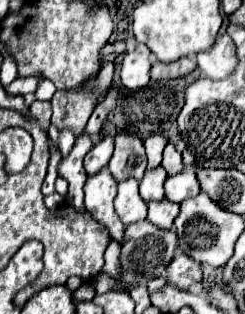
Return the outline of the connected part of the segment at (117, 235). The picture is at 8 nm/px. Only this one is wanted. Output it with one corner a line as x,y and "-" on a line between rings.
102,168
98,174
88,176
84,184
84,206
92,218
100,220
110,228
110,234
116,242
124,242
124,224
114,212
116,180
110,176
108,168

